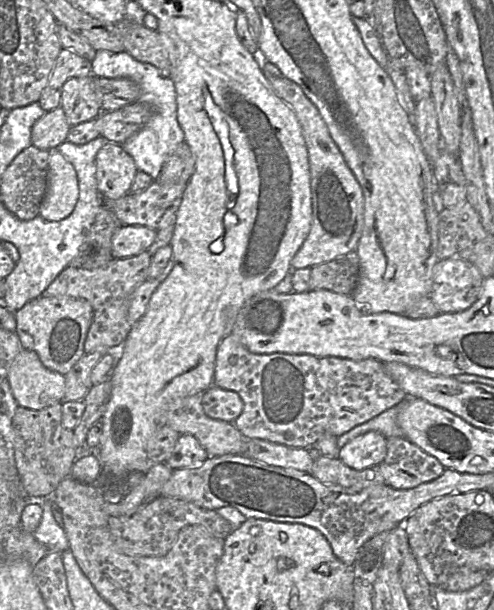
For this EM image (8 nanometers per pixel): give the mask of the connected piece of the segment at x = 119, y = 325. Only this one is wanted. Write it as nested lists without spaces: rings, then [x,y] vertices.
[[[148,251],[125,258],[113,258],[102,267],[83,269],[66,266],[40,296],[71,296],[87,300],[93,310],[91,325],[84,342],[84,352],[100,347],[121,348],[132,323],[128,319],[130,298],[134,290],[148,278],[151,256]]]

